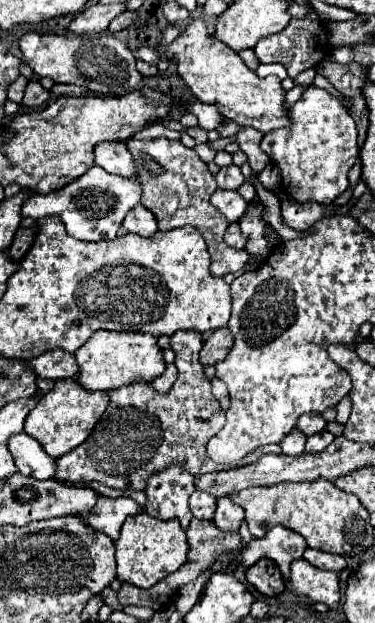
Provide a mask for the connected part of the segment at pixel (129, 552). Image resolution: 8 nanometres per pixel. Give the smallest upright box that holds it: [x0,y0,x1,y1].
[115,511,187,587]

